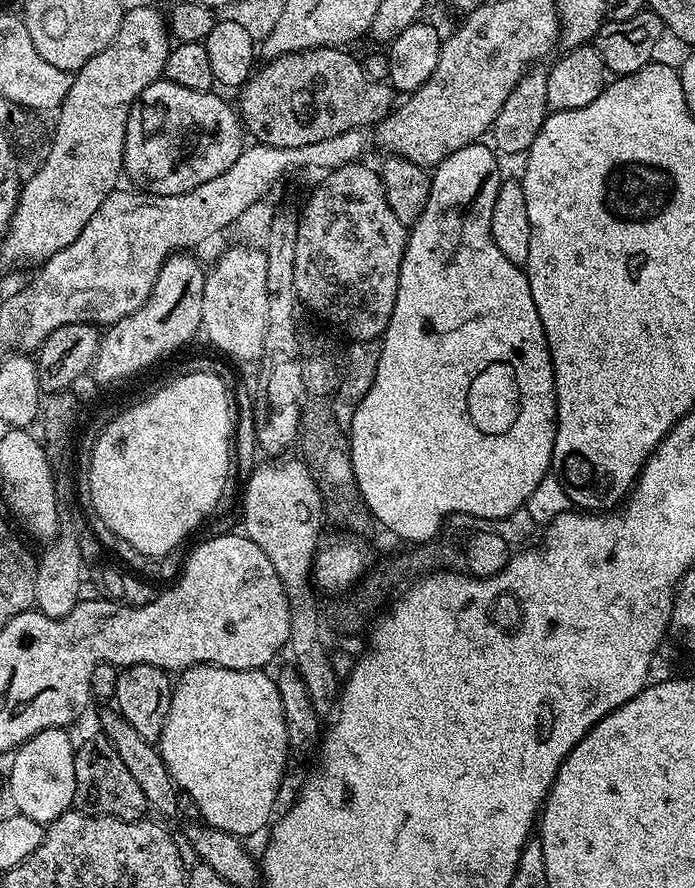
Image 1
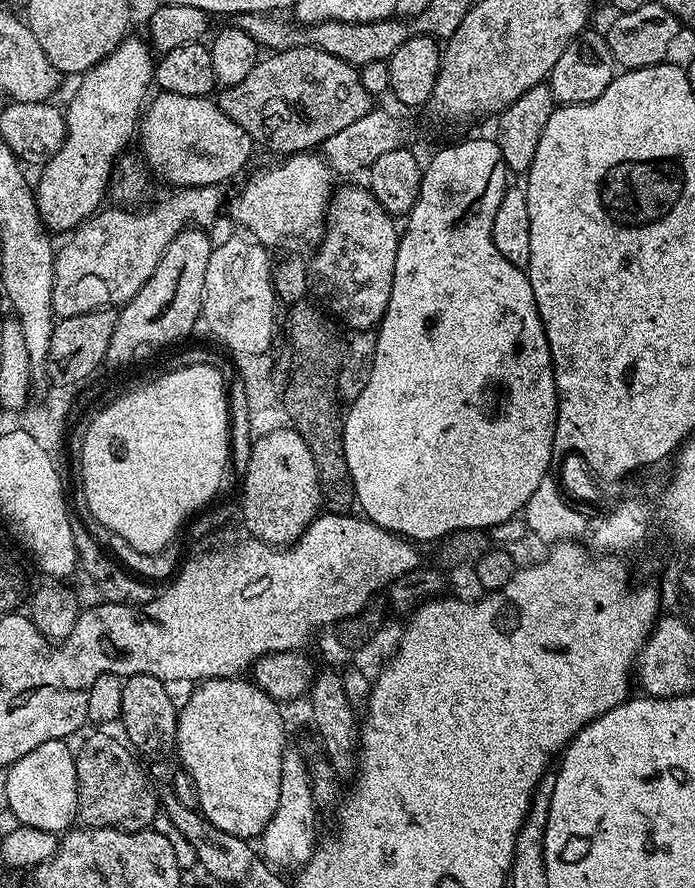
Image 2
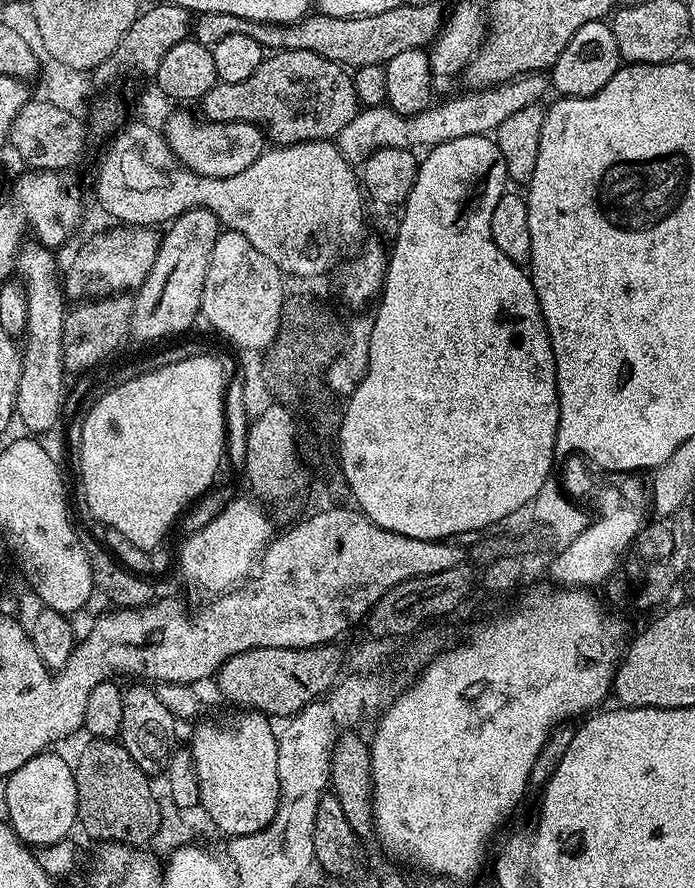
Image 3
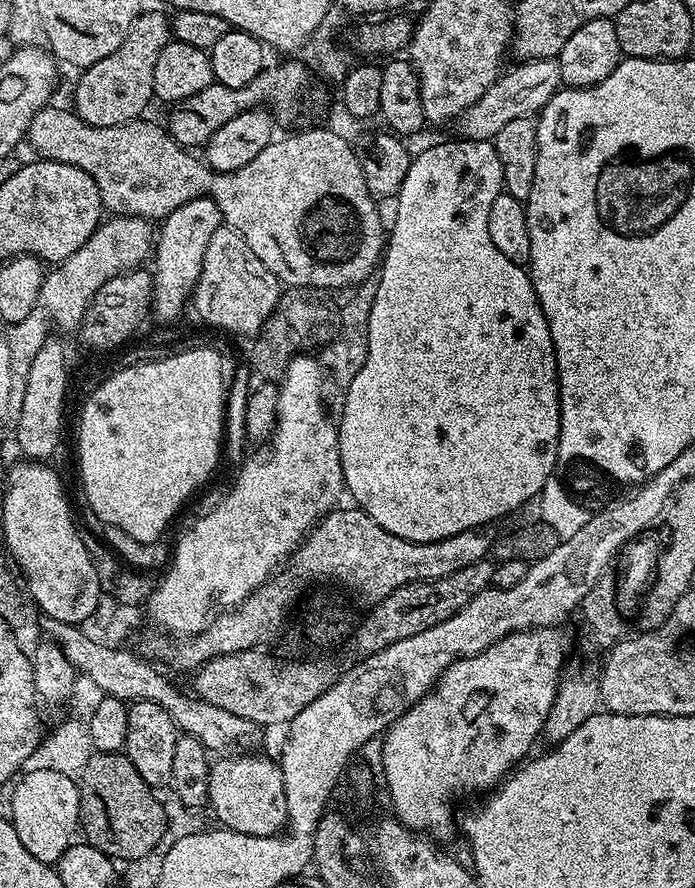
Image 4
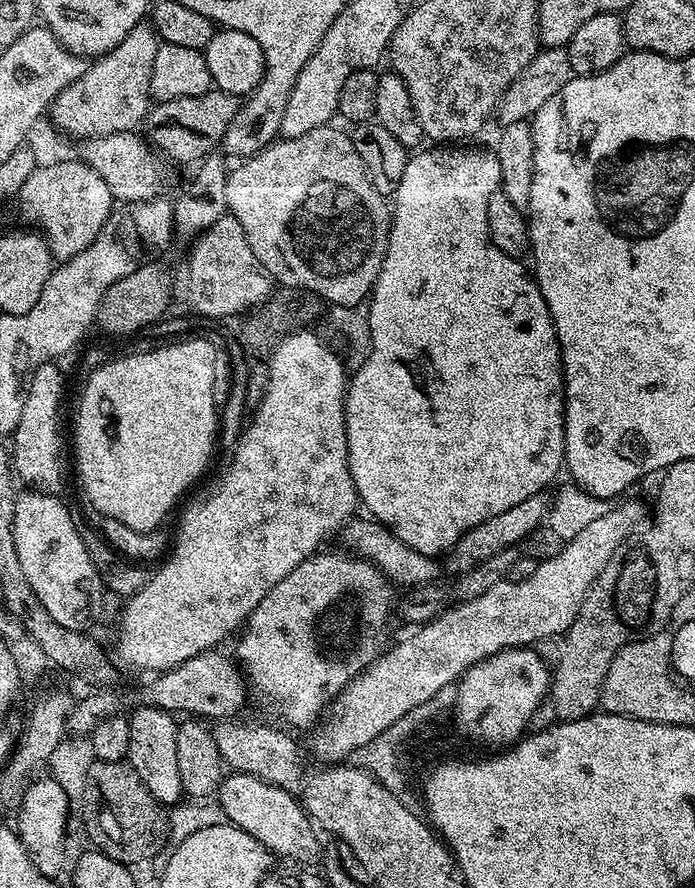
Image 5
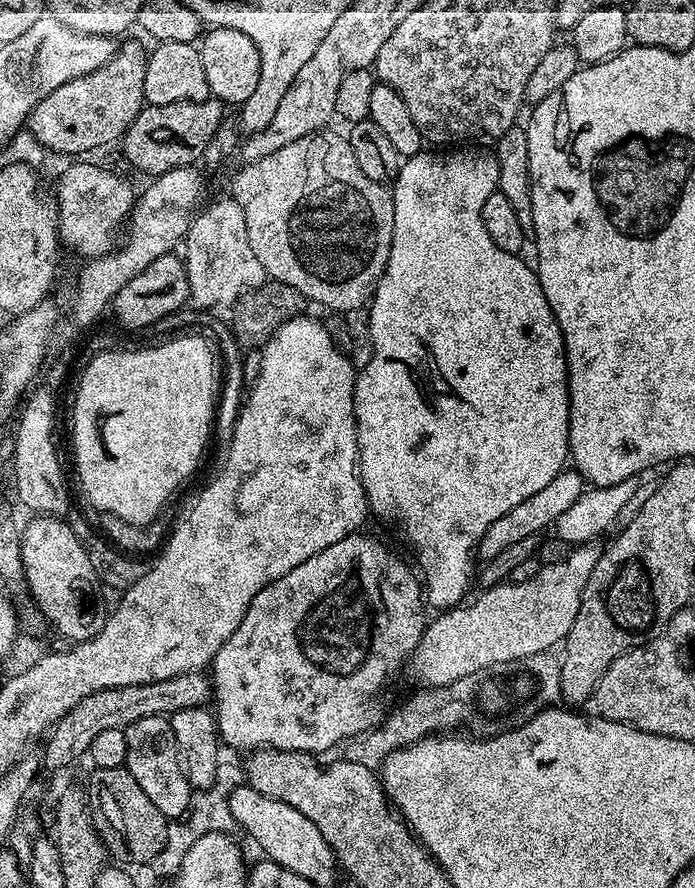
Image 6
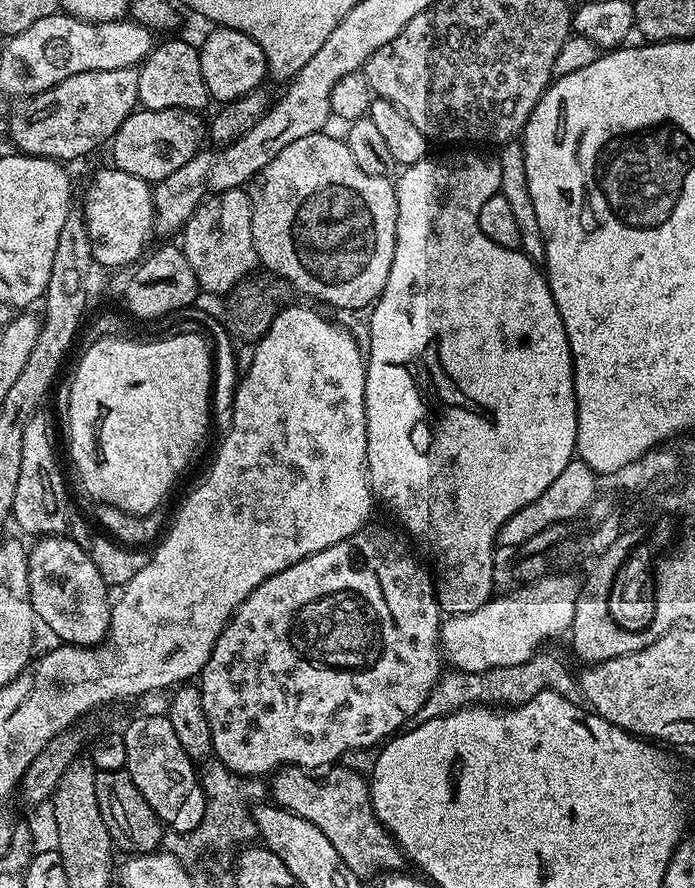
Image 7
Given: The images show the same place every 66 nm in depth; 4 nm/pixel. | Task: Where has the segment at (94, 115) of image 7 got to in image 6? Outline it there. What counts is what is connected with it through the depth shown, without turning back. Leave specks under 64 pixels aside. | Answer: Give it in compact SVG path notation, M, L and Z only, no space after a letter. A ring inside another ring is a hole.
M128 40L117 47L114 58L106 62L106 66L98 66L98 70L90 70L90 74L82 74L82 78L74 78L74 82L66 82L66 86L58 86L54 94L46 94L34 106L28 116L26 128L32 132L40 148L49 153L61 152L68 158L80 158L83 152L92 152L95 148L104 148L123 137L124 131L138 118L138 114L146 107L144 87L146 86L146 66L148 65L147 47L143 48L136 40Z

